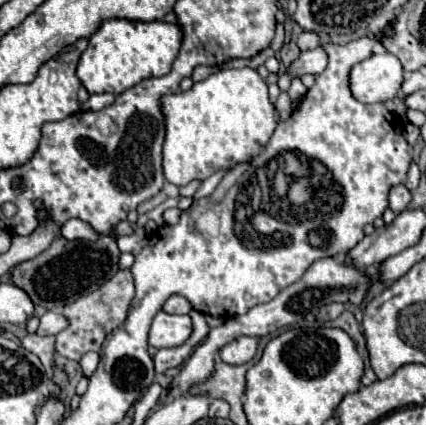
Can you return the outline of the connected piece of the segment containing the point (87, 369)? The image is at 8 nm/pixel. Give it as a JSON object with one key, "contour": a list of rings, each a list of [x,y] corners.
{"contour":[[[85,354],[81,358],[81,372],[85,378],[91,378],[91,374],[97,370],[97,364],[99,364],[99,354]]]}

